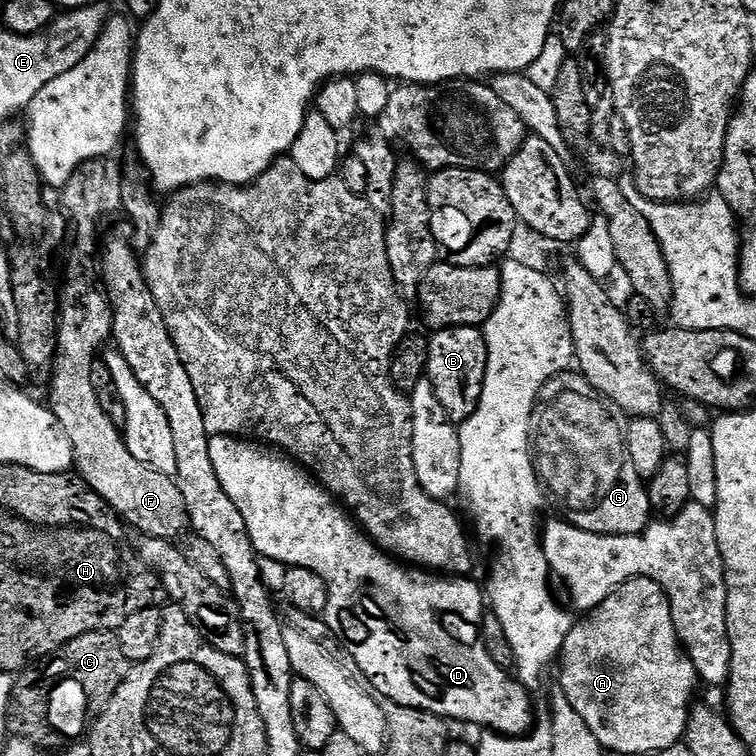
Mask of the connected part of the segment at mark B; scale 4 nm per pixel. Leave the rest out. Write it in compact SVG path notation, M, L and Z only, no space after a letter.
M447 328L432 332L426 348L426 379L432 383L433 392L453 422L463 422L478 410L482 386L486 378L488 351L484 333L480 328Z

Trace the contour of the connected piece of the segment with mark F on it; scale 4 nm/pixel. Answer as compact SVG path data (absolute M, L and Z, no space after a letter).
M105 158L103 160L91 160L84 164L66 182L64 187L59 189L60 204L68 215L68 220L73 224L70 228L70 240L72 236L72 253L68 256L68 270L64 288L59 293L60 315L56 321L56 362L52 365L50 373L50 389L52 388L52 401L50 407L52 413L58 418L62 430L66 430L66 438L72 443L72 458L75 471L81 480L88 485L91 491L98 493L107 502L109 509L117 517L129 520L138 531L144 532L145 537L153 536L159 540L175 541L176 536L186 532L186 502L180 493L175 479L171 475L156 472L153 468L147 468L130 450L125 446L122 439L121 429L116 428L114 422L106 416L105 410L99 401L99 394L95 392L93 379L91 378L91 367L97 362L98 354L96 347L112 336L112 304L108 301L107 291L98 286L98 280L92 275L98 272L98 257L102 252L102 235L100 236L100 223L107 216L120 216L123 213L122 204L122 180L123 167L121 161L116 158Z

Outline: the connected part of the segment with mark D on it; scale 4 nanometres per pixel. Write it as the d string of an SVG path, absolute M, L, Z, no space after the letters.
M214 436L210 439L210 462L214 462L214 474L218 474L218 482L222 482L222 490L228 495L230 502L234 502L234 506L238 506L238 514L242 514L242 518L246 518L246 530L250 534L257 553L266 558L276 559L287 566L314 570L322 577L328 591L328 605L322 617L323 623L328 623L327 631L332 636L336 635L344 643L344 648L352 655L353 662L372 679L373 686L377 688L375 691L381 697L383 697L382 695L389 696L394 702L393 705L401 708L417 708L420 712L432 712L448 722L465 720L468 724L481 724L484 730L491 730L501 736L523 737L533 727L532 700L528 697L531 696L529 689L524 688L518 679L511 675L508 677L504 673L506 671L502 665L491 657L483 640L476 638L481 635L483 614L486 611L486 596L481 585L479 588L472 578L445 578L443 575L429 574L424 570L409 570L403 563L397 562L393 557L377 548L371 539L357 527L353 517L337 503L332 493L317 483L299 463L293 462L283 455L280 457L275 454L280 455L248 438Z

